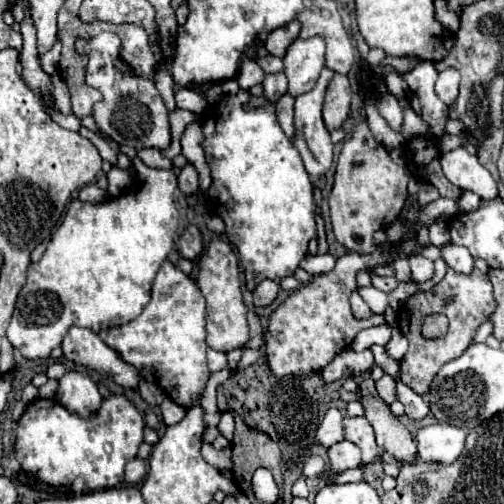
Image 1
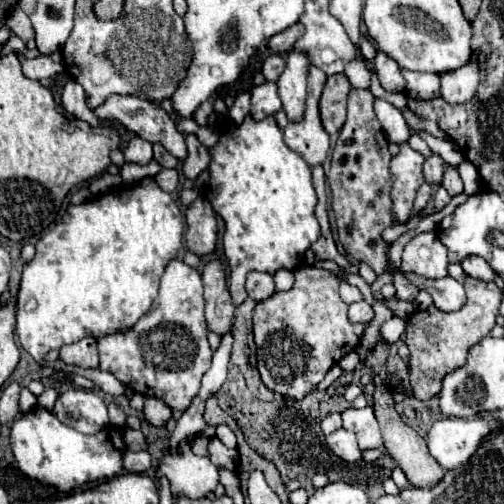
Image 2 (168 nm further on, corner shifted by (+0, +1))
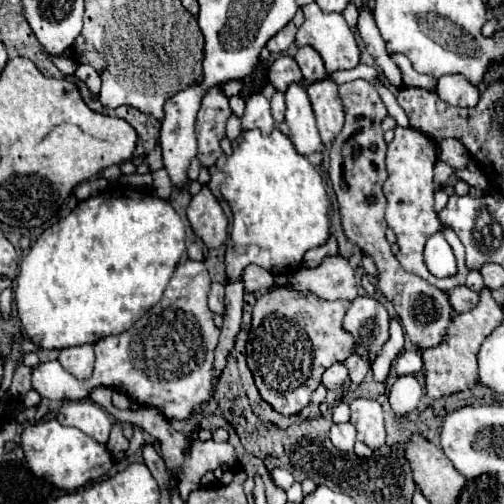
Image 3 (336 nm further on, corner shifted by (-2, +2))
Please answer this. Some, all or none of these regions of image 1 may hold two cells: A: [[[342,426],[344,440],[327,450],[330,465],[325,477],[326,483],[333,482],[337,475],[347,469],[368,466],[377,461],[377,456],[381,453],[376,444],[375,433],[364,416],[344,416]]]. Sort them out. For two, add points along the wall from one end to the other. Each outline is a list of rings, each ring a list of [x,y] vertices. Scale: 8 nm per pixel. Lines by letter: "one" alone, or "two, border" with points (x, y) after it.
A: two, border (344, 440), (353, 442), (359, 448), (360, 462), (362, 464)

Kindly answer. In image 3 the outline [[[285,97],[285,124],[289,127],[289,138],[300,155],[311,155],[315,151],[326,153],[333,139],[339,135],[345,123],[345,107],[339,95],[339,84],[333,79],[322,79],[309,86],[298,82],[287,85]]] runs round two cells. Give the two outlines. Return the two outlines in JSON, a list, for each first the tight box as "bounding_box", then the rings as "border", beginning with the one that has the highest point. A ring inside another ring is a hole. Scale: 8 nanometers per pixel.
[{"bounding_box":[307,79,345,147],"border":[[[322,79],[307,86],[308,97],[325,147],[331,146],[345,123],[345,107],[339,95],[339,84],[333,79]]]},{"bounding_box":[285,82,327,155],"border":[[[298,82],[287,85],[285,97],[285,124],[289,127],[289,138],[300,155],[311,155],[315,151],[326,153],[327,147],[318,134],[315,116],[308,97],[307,86]]]}]

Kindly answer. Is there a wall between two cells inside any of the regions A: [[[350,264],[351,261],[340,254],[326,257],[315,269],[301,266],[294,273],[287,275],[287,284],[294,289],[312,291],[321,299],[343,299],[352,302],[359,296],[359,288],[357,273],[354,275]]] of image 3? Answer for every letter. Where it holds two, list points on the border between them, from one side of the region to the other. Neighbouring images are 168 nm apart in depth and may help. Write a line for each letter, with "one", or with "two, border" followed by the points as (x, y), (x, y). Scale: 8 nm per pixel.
A: one

